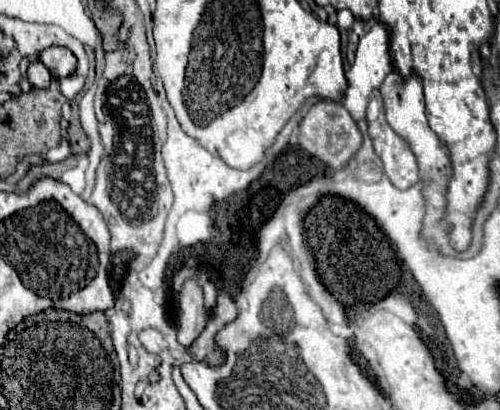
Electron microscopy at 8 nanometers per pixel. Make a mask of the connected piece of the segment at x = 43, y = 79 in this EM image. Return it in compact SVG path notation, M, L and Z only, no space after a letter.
M32 61L32 63L28 65L26 77L28 77L28 81L30 81L34 87L46 89L46 87L50 85L50 71L48 71L40 61Z

